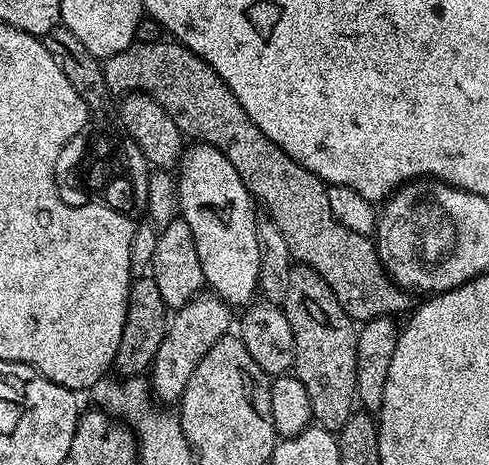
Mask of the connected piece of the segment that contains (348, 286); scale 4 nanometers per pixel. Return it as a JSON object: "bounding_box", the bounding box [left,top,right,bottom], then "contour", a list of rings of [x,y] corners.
{"bounding_box":[102,41,411,324],"contour":[[[177,41],[162,43],[131,43],[128,49],[110,56],[102,63],[107,88],[117,93],[151,95],[176,121],[178,130],[191,140],[212,144],[240,173],[240,181],[251,196],[280,229],[284,245],[288,245],[290,258],[295,264],[311,267],[332,289],[336,301],[348,317],[364,324],[370,319],[397,316],[397,311],[411,310],[407,292],[389,275],[380,261],[375,240],[369,235],[352,233],[332,213],[328,205],[327,184],[316,178],[304,165],[297,163],[284,149],[280,149],[244,113],[244,105],[236,101],[230,86],[214,72],[203,59],[192,54]]]}

